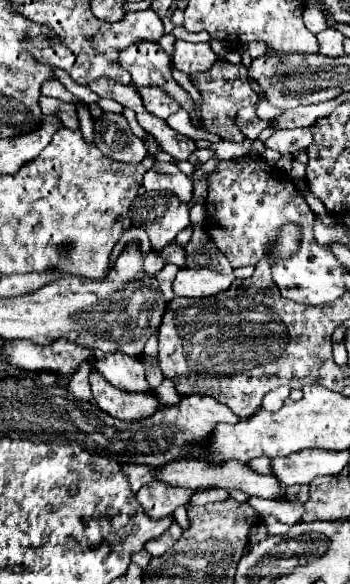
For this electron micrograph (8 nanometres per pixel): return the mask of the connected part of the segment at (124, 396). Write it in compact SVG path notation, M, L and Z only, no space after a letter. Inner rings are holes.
M100 372L90 374L90 386L98 408L120 420L146 418L158 408L158 400L150 392L122 392L100 376Z

